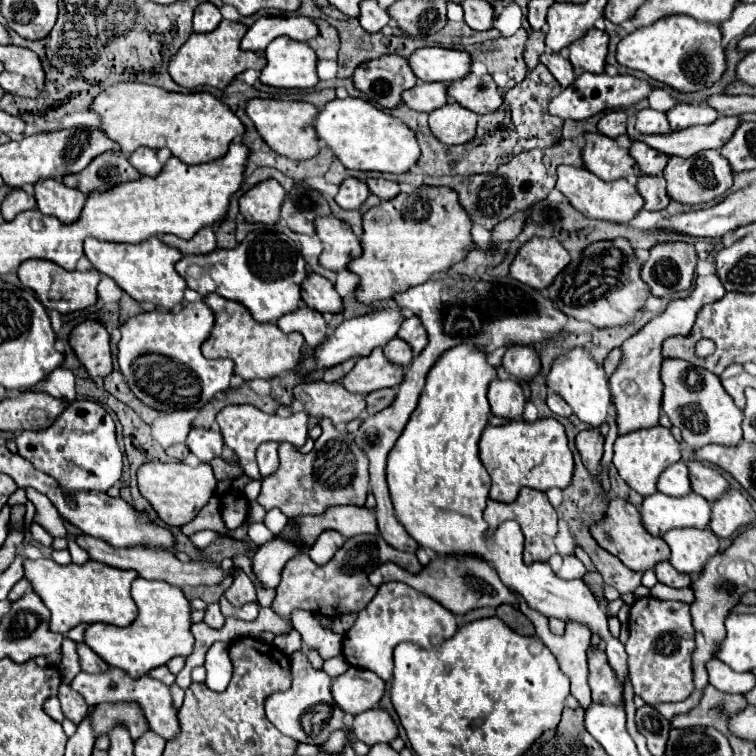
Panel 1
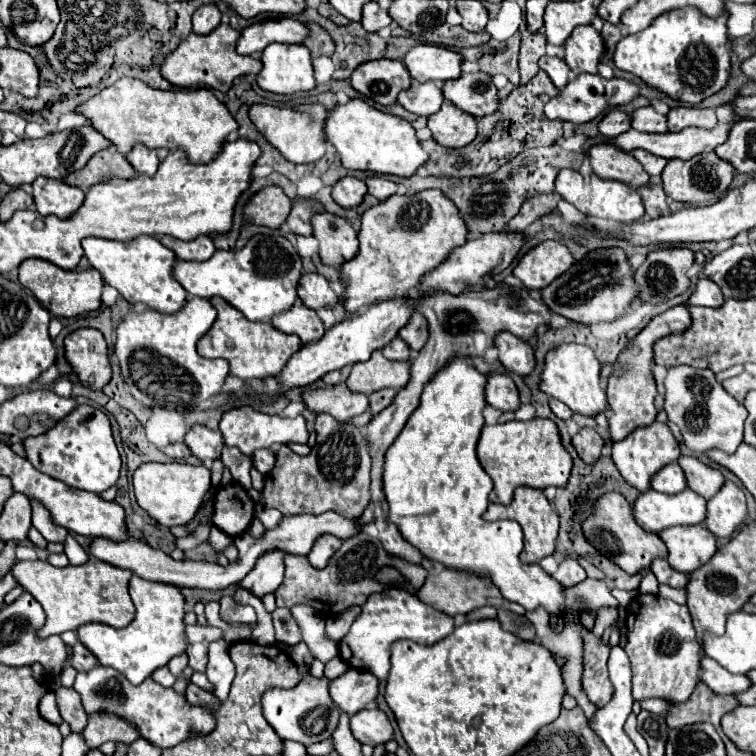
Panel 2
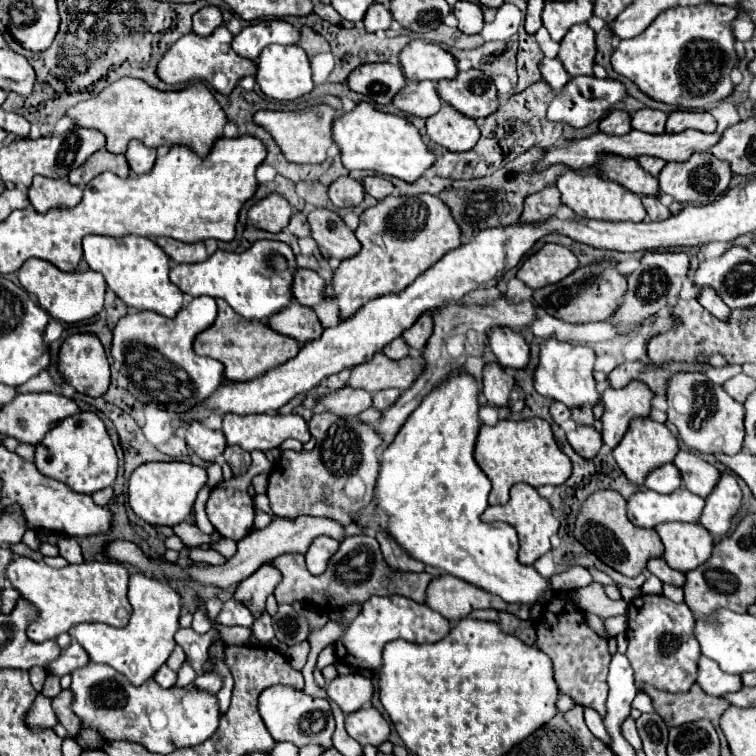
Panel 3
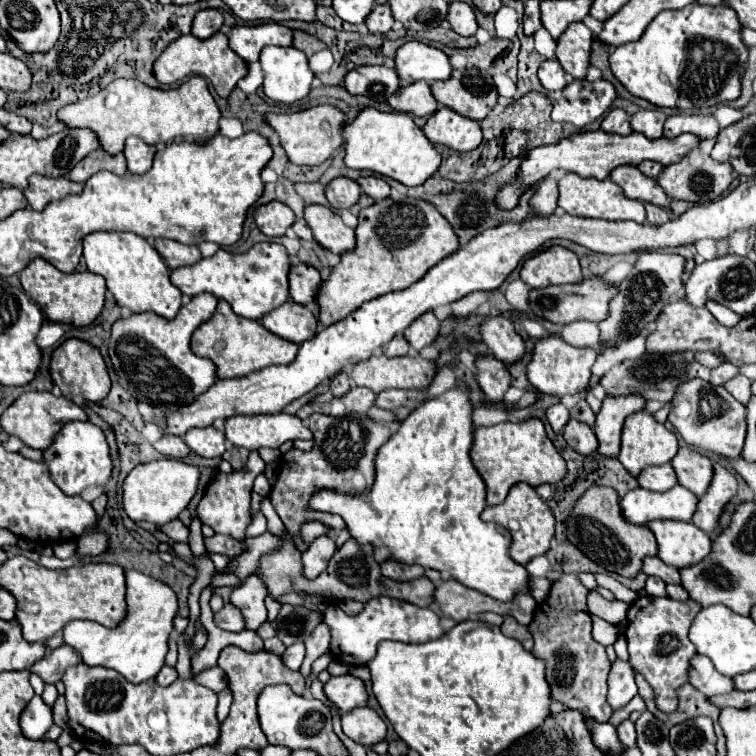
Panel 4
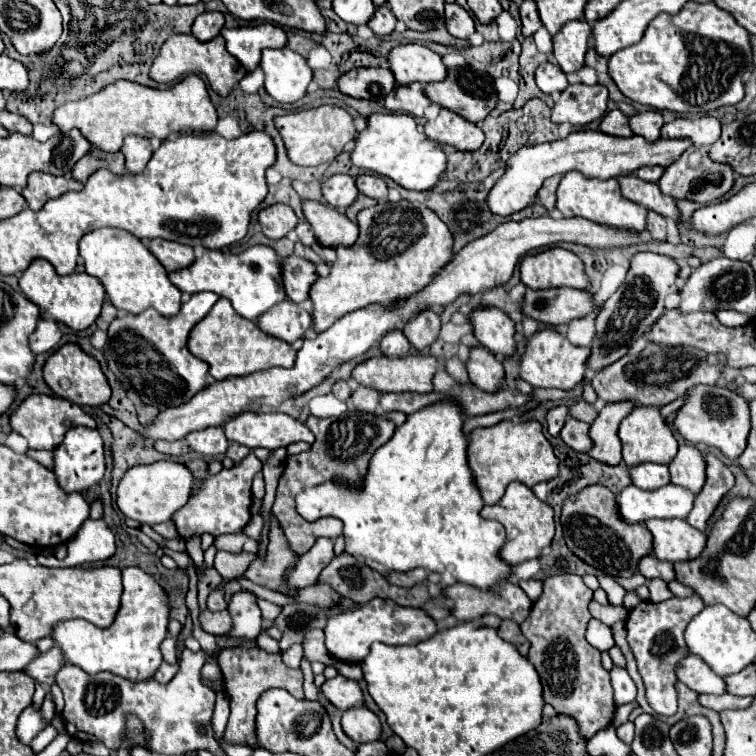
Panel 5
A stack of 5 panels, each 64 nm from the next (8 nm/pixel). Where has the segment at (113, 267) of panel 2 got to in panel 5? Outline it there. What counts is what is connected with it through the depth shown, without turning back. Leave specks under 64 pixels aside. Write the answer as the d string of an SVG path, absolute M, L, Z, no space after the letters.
M98 228L82 236L80 256L84 258L86 274L100 280L110 302L118 310L138 314L146 308L156 308L162 316L174 316L180 310L180 290L168 280L164 266L148 252L142 240L136 240L124 230Z

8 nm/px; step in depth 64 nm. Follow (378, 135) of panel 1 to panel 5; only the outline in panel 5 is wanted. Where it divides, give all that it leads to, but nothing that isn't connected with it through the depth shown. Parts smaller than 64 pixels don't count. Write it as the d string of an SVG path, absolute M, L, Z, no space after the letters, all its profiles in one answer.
M372 114L366 130L358 132L356 148L350 154L354 166L392 178L406 190L432 190L446 170L446 154L440 144L420 132L416 120L408 114Z

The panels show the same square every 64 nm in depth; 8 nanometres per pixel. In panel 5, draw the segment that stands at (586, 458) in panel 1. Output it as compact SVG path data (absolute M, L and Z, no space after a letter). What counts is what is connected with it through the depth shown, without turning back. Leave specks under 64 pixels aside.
M568 418L562 432L560 432L560 438L576 452L588 452L588 448L592 446L592 440L588 436L588 430L590 426L576 420L576 418Z

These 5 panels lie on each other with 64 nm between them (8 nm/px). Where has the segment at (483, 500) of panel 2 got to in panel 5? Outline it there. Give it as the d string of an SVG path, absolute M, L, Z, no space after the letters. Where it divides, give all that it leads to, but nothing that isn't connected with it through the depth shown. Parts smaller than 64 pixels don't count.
M448 400L414 412L408 416L406 424L398 426L392 440L376 450L360 486L340 484L336 478L326 480L324 484L298 492L296 510L300 510L300 516L308 522L316 522L326 516L342 520L346 554L382 576L392 572L410 572L414 568L426 568L430 572L448 570L458 578L458 582L472 584L476 588L492 588L492 584L498 584L510 572L510 566L498 556L498 548L504 544L506 532L498 522L484 520L480 516L484 502L466 462L468 438L462 432L462 422L462 412L456 404L448 404Z

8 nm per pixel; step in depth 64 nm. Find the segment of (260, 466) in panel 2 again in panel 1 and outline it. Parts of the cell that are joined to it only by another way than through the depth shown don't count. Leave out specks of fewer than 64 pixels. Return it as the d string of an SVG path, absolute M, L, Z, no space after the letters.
M264 442L256 450L258 454L258 468L263 477L269 476L276 471L278 464L278 444L276 442Z

